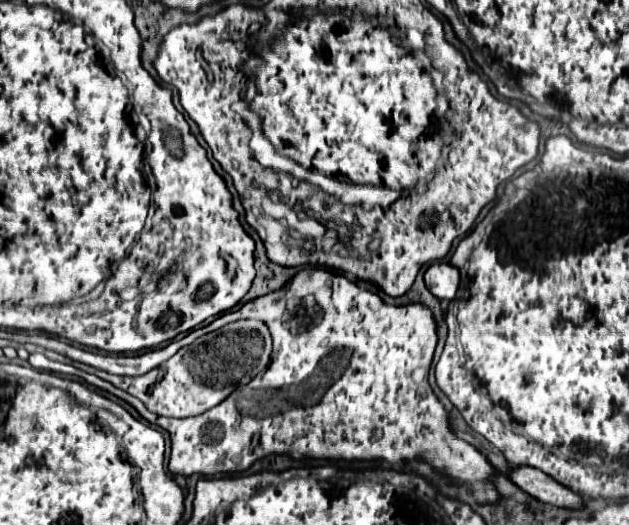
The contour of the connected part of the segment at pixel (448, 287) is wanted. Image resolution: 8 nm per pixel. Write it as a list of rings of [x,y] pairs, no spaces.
[[[432,263],[424,273],[424,283],[434,297],[450,301],[458,291],[460,275],[458,269],[450,263]]]

